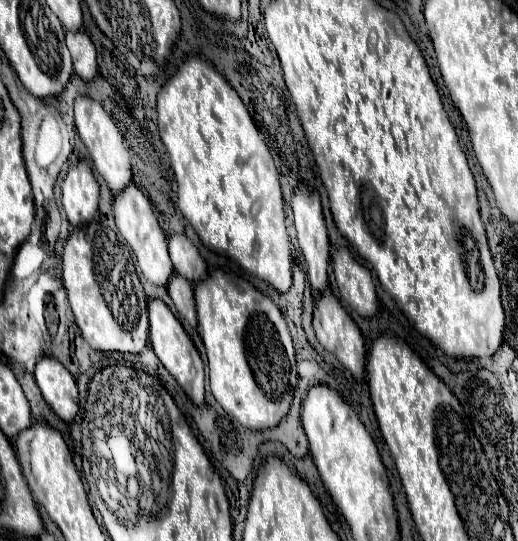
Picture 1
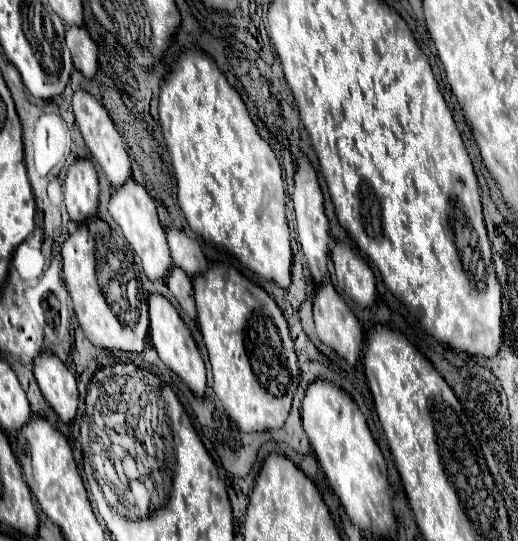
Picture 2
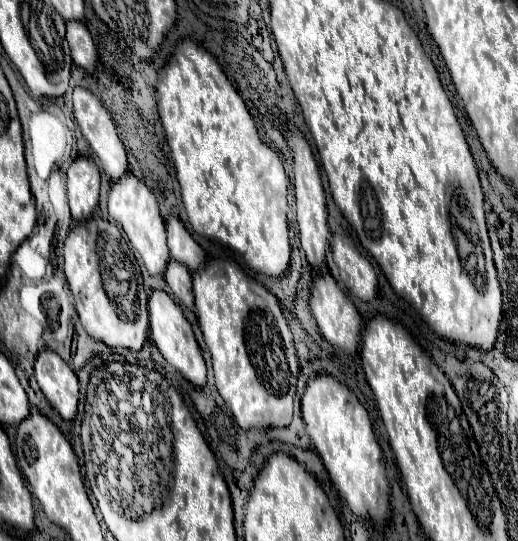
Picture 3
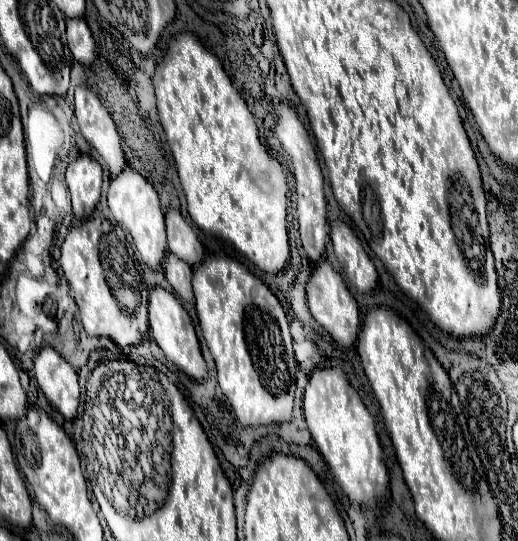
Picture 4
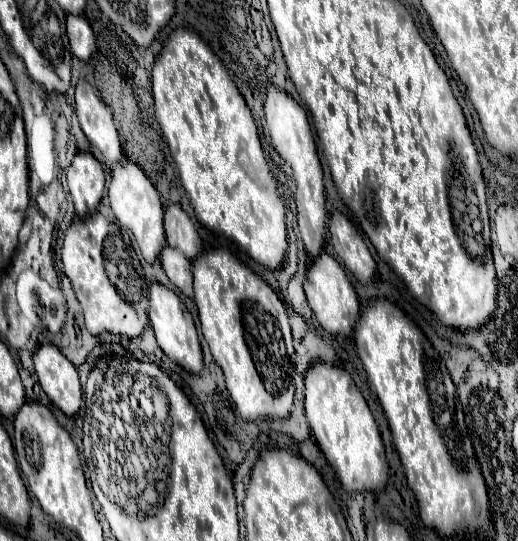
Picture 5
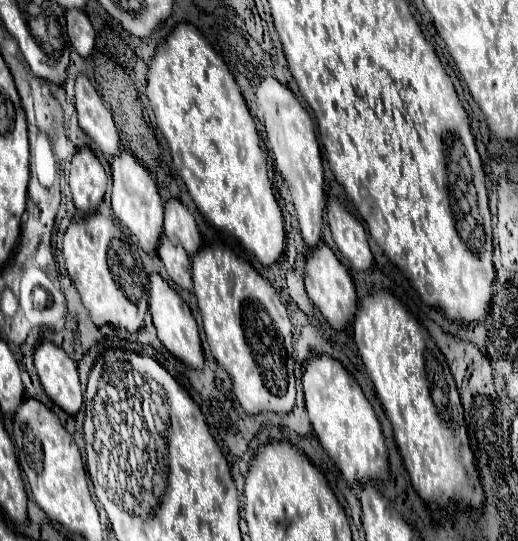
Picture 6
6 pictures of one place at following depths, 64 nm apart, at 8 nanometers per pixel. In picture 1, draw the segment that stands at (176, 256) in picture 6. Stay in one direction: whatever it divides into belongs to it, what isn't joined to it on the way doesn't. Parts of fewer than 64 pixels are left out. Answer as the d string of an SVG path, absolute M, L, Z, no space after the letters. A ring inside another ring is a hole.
M174 274L166 288L168 288L168 294L170 294L178 314L188 322L190 328L196 328L196 308L194 308L192 284L188 280L184 280L180 274Z

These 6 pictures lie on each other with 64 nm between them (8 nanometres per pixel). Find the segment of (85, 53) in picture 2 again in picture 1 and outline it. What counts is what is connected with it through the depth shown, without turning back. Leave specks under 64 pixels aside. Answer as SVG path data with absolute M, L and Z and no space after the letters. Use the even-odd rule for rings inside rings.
M80 30L80 32L66 32L66 46L70 48L72 62L74 62L74 72L82 80L92 80L98 74L98 64L96 64L96 48L90 42L90 38Z

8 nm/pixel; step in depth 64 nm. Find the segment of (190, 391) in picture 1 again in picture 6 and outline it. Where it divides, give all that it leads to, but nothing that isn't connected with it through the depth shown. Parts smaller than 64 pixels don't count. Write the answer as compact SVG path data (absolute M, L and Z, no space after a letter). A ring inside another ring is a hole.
M156 272L150 276L150 300L148 302L150 302L152 322L154 322L156 332L158 332L158 340L164 344L164 348L172 356L176 356L182 364L200 370L204 364L204 358L202 358L202 346L200 346L200 334L198 334L196 320L194 320L188 304Z

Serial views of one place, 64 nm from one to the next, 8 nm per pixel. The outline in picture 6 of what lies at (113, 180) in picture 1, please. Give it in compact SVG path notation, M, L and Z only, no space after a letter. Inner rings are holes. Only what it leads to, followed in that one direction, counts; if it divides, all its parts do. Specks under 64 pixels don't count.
M86 76L76 78L76 110L80 128L96 142L106 158L114 158L120 150L118 128L114 124L112 112L104 106L102 98L90 84Z

